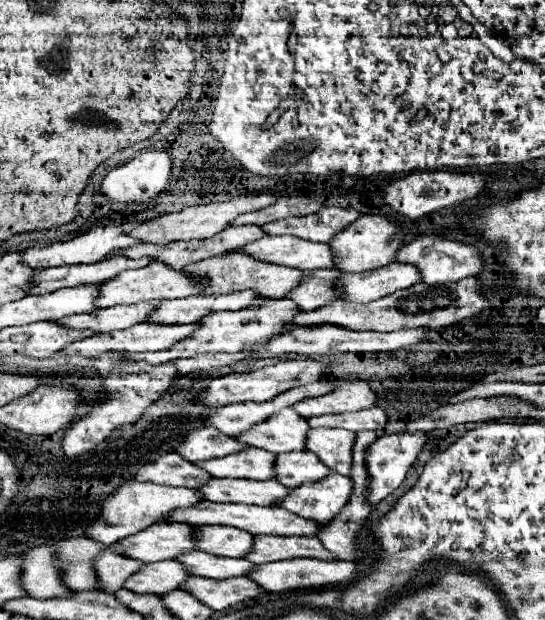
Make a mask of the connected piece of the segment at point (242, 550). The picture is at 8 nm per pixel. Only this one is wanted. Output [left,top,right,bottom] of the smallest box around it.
[194,525,254,557]

